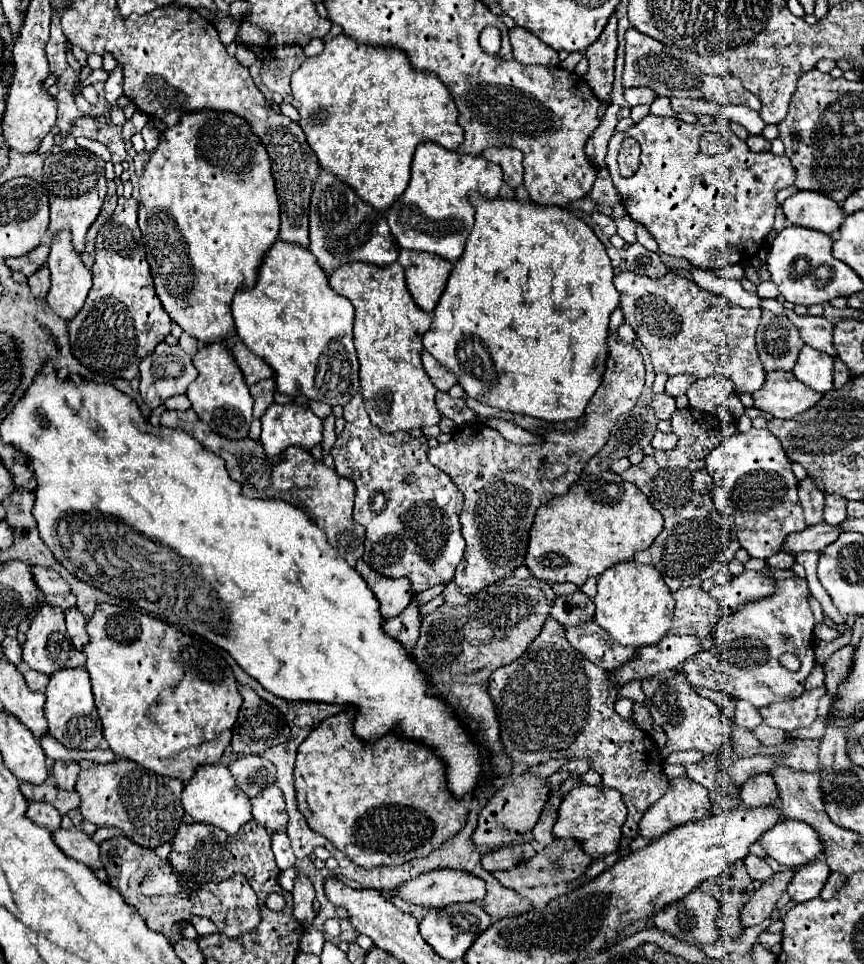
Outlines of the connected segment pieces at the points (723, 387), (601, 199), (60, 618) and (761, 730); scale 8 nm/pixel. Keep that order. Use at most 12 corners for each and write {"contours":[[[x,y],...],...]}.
{"contours":[[[730,378],[696,380],[688,390],[694,410],[716,412],[732,392]],[[606,166],[588,194],[596,206],[614,208],[620,198]],[[44,604],[22,646],[32,670],[82,668],[64,612]],[[760,724],[752,734],[764,746],[778,746],[786,732]]]}

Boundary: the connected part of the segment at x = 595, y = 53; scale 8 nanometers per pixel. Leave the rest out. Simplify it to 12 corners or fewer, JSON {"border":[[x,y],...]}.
{"border":[[616,16],[586,50],[584,80],[610,102],[616,56]]}

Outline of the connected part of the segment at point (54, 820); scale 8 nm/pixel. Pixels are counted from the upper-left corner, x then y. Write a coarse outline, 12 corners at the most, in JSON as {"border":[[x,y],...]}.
{"border":[[28,802],[28,818],[52,832],[60,828],[58,810],[48,802]]}

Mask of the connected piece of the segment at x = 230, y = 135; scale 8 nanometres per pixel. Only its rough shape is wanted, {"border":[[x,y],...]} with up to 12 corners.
{"border":[[184,114],[140,176],[156,294],[202,344],[234,332],[278,240],[268,154]]}

